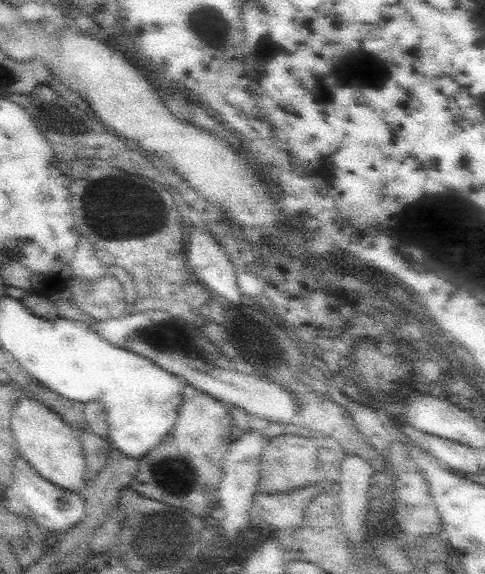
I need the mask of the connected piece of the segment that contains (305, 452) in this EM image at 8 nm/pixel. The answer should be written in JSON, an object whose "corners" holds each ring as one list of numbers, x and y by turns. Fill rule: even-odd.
{"corners":[[279,435,265,443,261,461,259,461,259,493,289,493,303,487,309,487,321,479,319,475,319,445,315,437,299,437,299,435]]}

